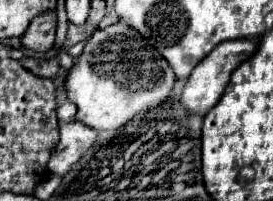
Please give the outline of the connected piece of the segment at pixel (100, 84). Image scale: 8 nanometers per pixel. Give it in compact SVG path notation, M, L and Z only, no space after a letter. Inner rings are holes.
M117 21L105 29L97 29L87 39L83 53L75 59L73 67L65 77L65 91L67 91L67 101L71 101L77 107L75 121L81 121L83 125L89 125L95 131L103 131L103 129L121 129L127 121L131 121L131 117L143 113L143 109L151 109L163 103L163 99L167 99L167 95L171 93L173 83L175 83L175 73L169 67L169 63L161 57L161 53L153 45L149 45L137 29L133 29L125 21Z

